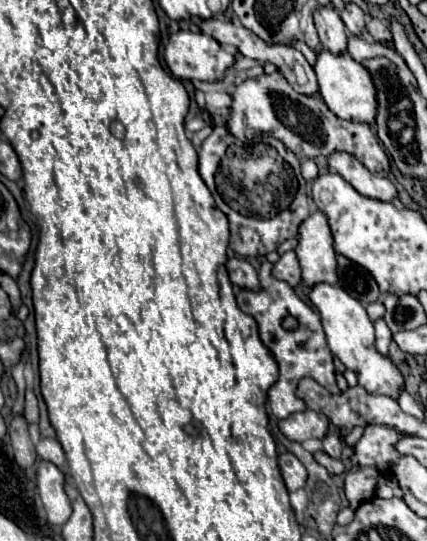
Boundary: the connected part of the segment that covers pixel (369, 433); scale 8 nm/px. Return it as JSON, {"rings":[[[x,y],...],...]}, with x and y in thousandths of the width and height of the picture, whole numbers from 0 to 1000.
{"rings":[[[862,784],[848,810],[824,828],[829,839],[820,843],[820,854],[829,861],[881,861],[890,872],[904,876],[941,847],[941,839],[927,832],[927,817],[946,806],[951,802],[941,802],[923,787]]]}

